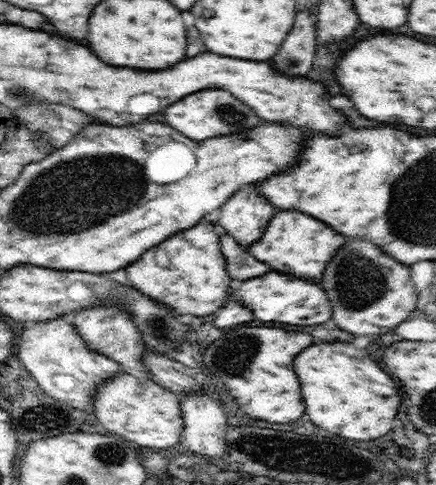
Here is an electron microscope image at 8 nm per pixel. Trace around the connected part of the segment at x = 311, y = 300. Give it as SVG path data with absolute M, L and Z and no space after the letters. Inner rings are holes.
M278 272L246 280L238 292L232 292L232 298L242 300L250 310L254 310L256 318L262 322L286 322L294 326L310 326L326 322L328 312L332 318L332 308L322 286L318 286L316 282L306 282L302 278L290 278Z

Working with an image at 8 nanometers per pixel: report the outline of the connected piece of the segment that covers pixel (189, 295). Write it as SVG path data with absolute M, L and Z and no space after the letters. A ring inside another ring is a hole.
M203 219L196 224L196 226L190 228L190 230L184 230L180 233L173 234L170 238L167 238L162 244L148 249L142 257L135 260L133 263L127 266L127 278L131 286L136 290L142 292L146 297L152 299L152 301L158 302L160 306L164 308L174 308L176 314L193 314L195 317L208 316L212 312L216 312L218 308L222 308L230 296L230 276L226 272L226 260L221 253L220 244L221 231L216 229L212 221ZM158 252L164 252L168 258L172 258L172 264L168 266L162 266L158 264L156 260L156 254Z

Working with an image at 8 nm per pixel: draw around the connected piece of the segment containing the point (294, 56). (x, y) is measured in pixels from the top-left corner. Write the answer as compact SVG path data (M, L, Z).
M314 11L312 14L300 12L296 16L294 28L282 42L278 54L272 58L272 66L280 74L298 78L298 76L306 76L308 70L312 68L312 58L316 50L316 40L314 40L316 22L312 22L310 16L314 16Z

